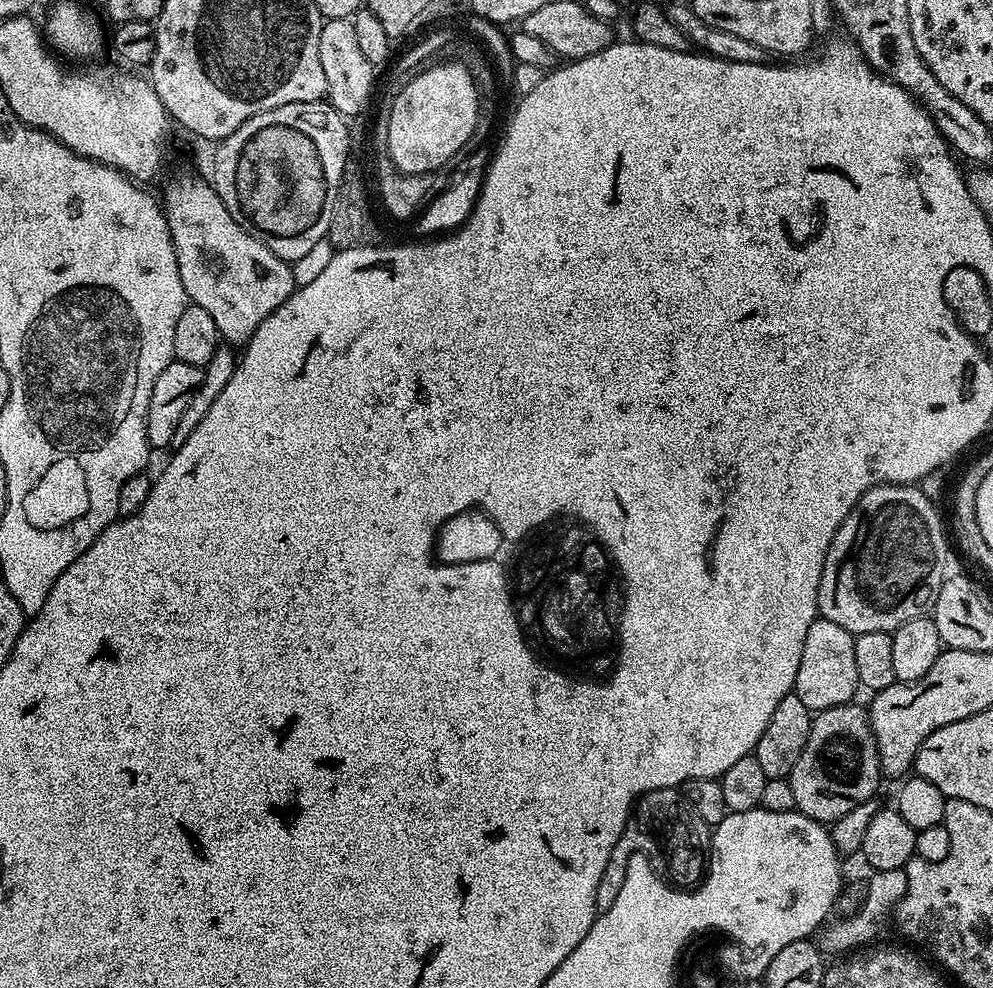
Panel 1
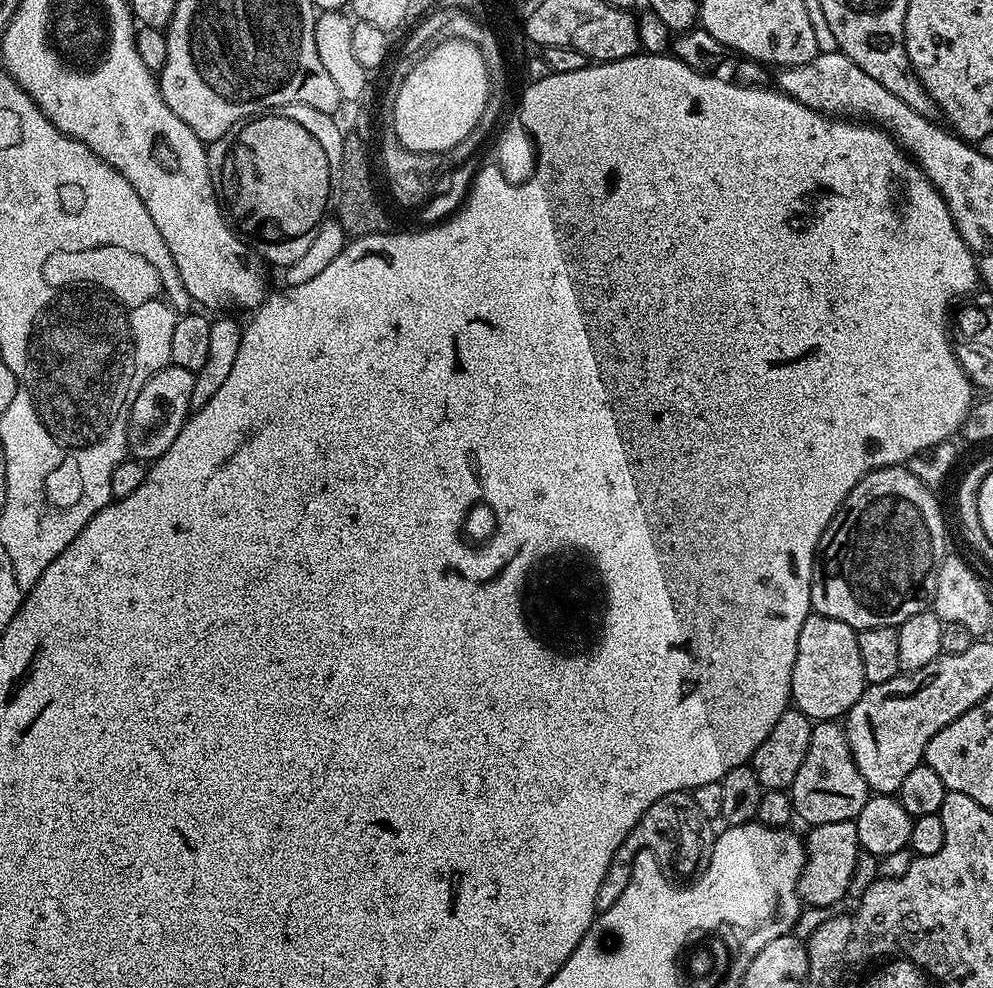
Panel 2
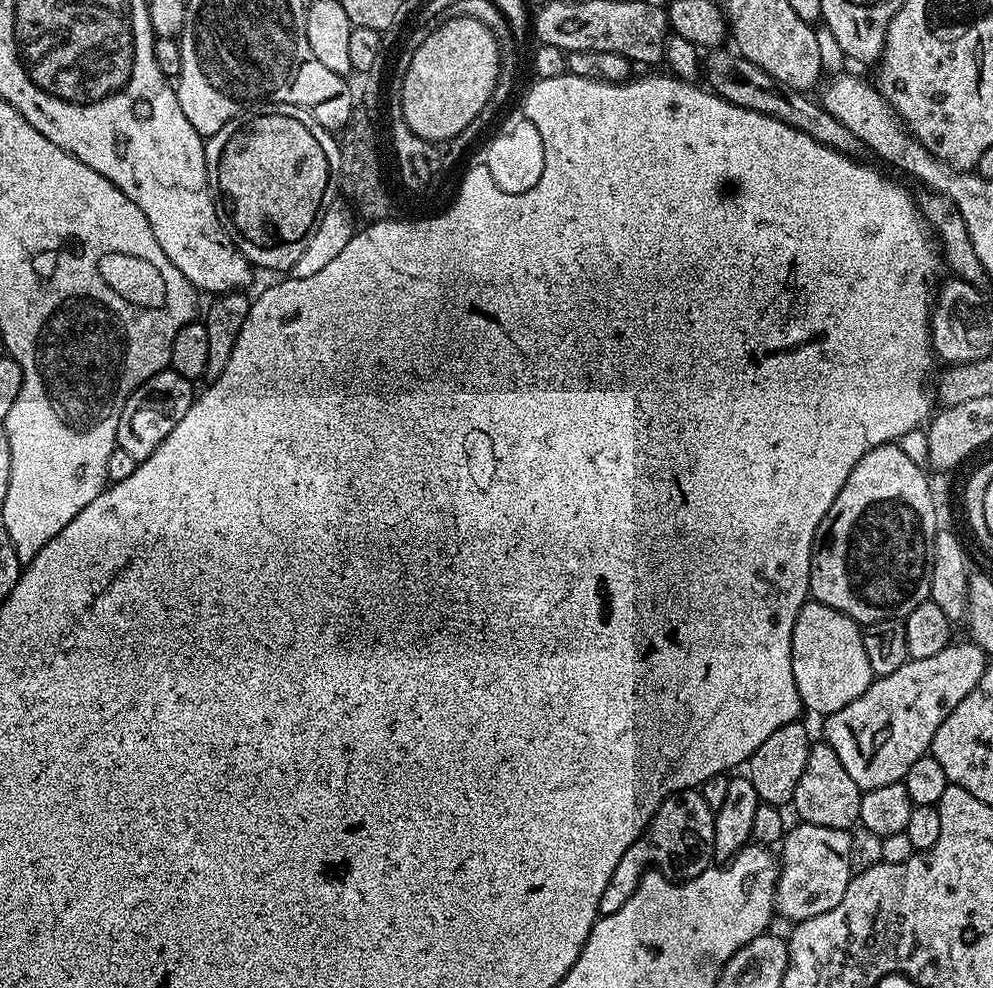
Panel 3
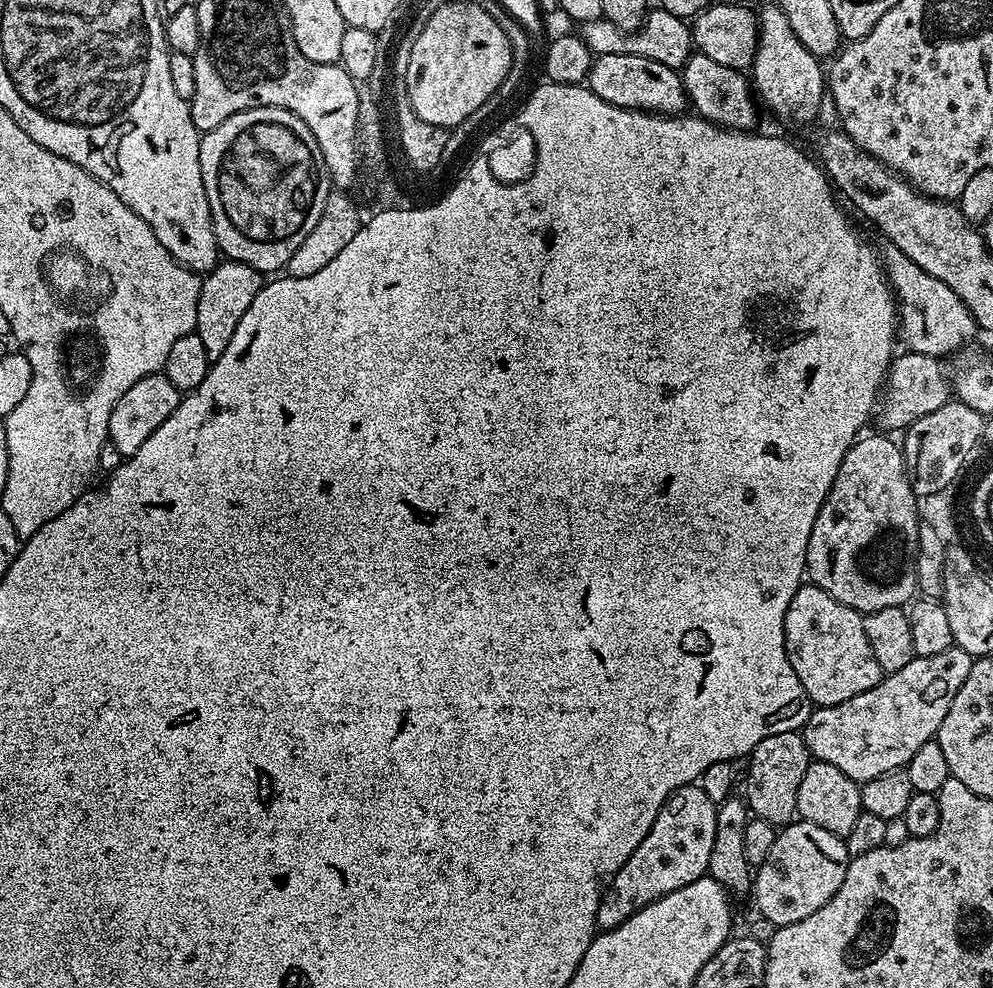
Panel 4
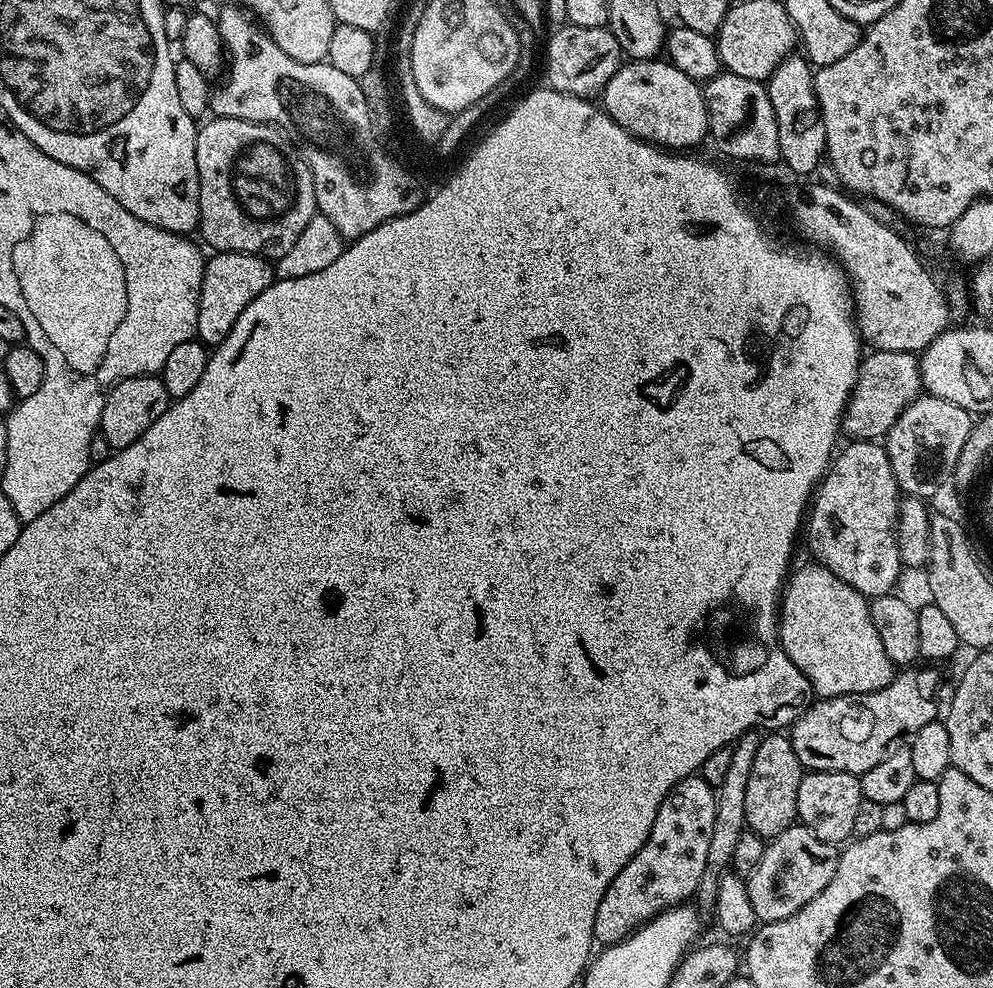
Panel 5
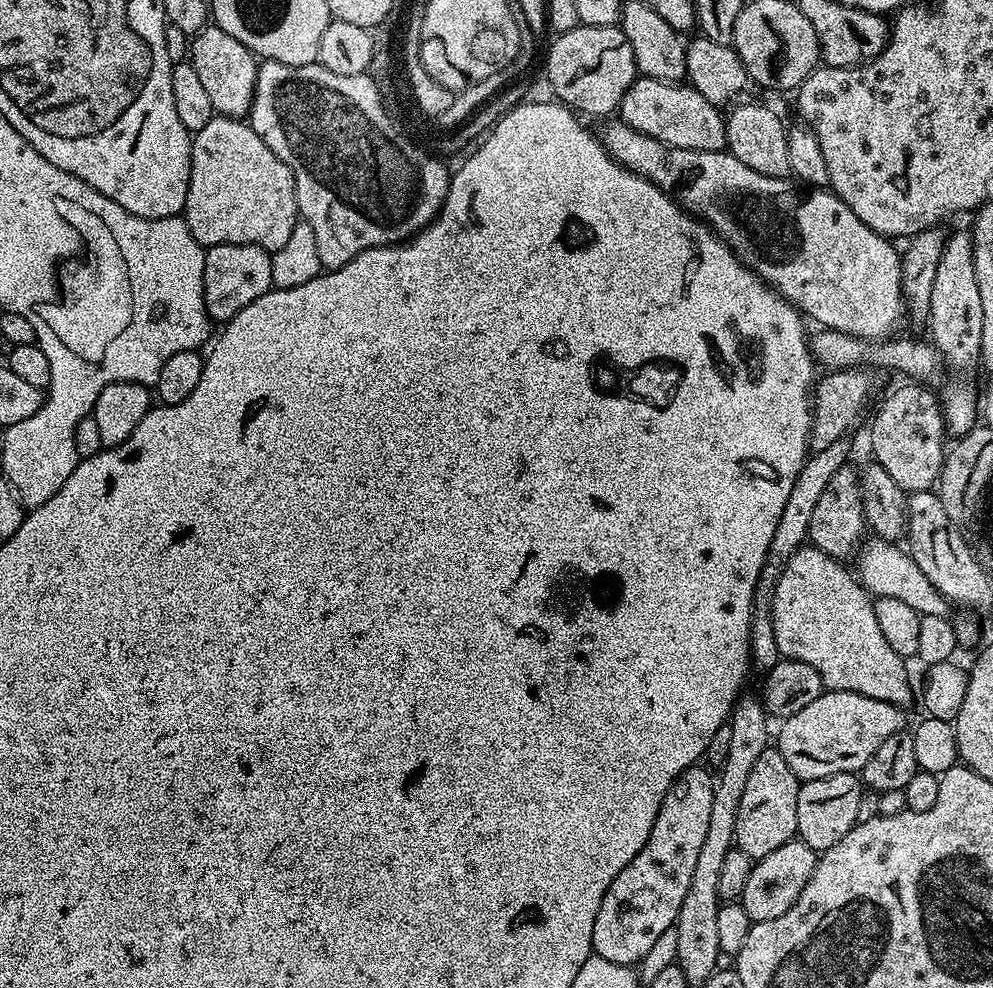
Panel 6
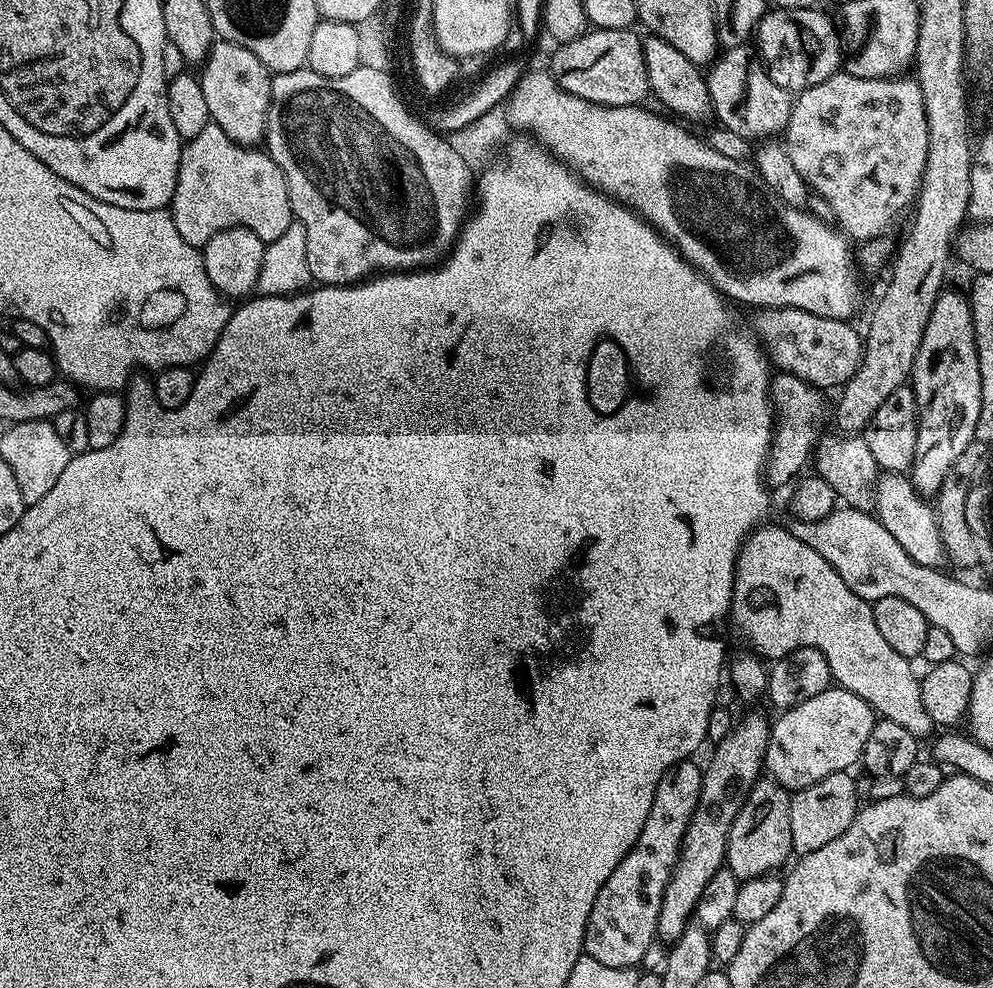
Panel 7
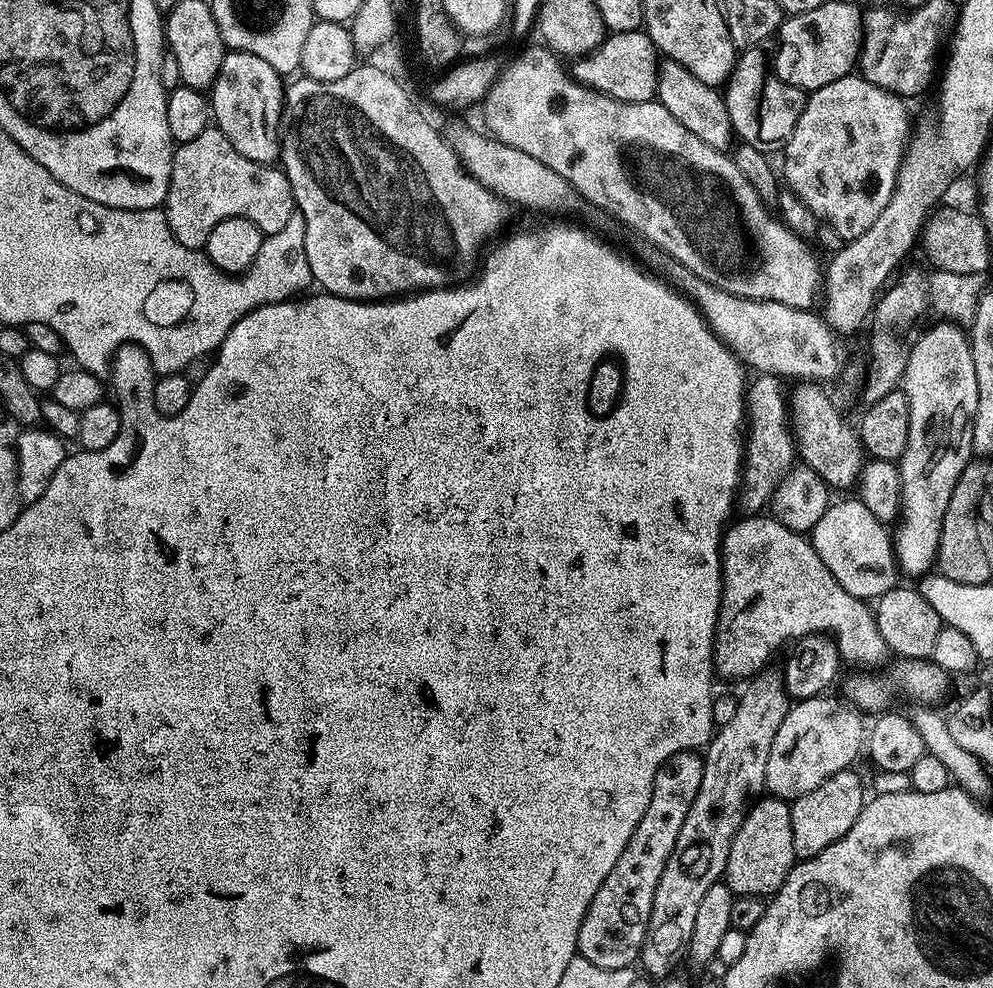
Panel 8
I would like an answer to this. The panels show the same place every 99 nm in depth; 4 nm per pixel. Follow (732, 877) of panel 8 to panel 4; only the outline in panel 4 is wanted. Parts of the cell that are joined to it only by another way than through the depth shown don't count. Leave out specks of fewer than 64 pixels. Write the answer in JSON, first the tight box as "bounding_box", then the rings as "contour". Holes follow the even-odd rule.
{"bounding_box":[742,731,809,826],"contour":[[[799,731],[762,738],[762,742],[754,746],[751,756],[747,757],[748,773],[742,776],[742,799],[749,813],[757,820],[777,826],[789,823],[797,815],[798,786],[802,786],[809,763],[808,747]]]}

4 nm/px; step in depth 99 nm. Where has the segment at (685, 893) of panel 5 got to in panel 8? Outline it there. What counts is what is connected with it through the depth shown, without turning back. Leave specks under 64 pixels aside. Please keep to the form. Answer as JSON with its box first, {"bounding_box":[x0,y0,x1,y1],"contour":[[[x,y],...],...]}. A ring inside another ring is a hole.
{"bounding_box":[576,750,704,968],"contour":[[[696,750],[676,752],[660,766],[652,783],[650,806],[646,806],[642,822],[638,822],[634,834],[630,834],[630,842],[626,842],[622,858],[614,862],[614,870],[610,870],[610,874],[606,874],[606,882],[598,886],[598,894],[594,894],[594,902],[590,902],[582,918],[582,930],[578,930],[576,951],[594,962],[594,966],[627,968],[639,961],[640,947],[644,945],[644,935],[650,922],[650,910],[654,906],[654,890],[658,890],[658,878],[662,878],[662,870],[678,842],[678,830],[682,830],[682,822],[686,822],[686,814],[690,814],[690,806],[698,794],[698,786],[702,786],[703,769],[704,757]]]}

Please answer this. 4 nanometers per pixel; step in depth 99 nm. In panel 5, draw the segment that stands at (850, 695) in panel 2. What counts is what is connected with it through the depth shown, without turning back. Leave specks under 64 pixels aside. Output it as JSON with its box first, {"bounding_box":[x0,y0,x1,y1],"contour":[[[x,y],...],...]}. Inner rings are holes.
{"bounding_box":[778,562,894,698],"contour":[[[809,562],[805,568],[795,572],[796,569],[783,589],[778,605],[778,644],[783,655],[788,656],[798,670],[802,670],[809,689],[823,698],[866,694],[885,688],[893,678],[894,666],[890,658],[886,658],[886,650],[878,638],[878,630],[874,630],[874,622],[870,622],[869,597],[858,594],[858,590],[846,586],[846,582],[815,562]]]}

